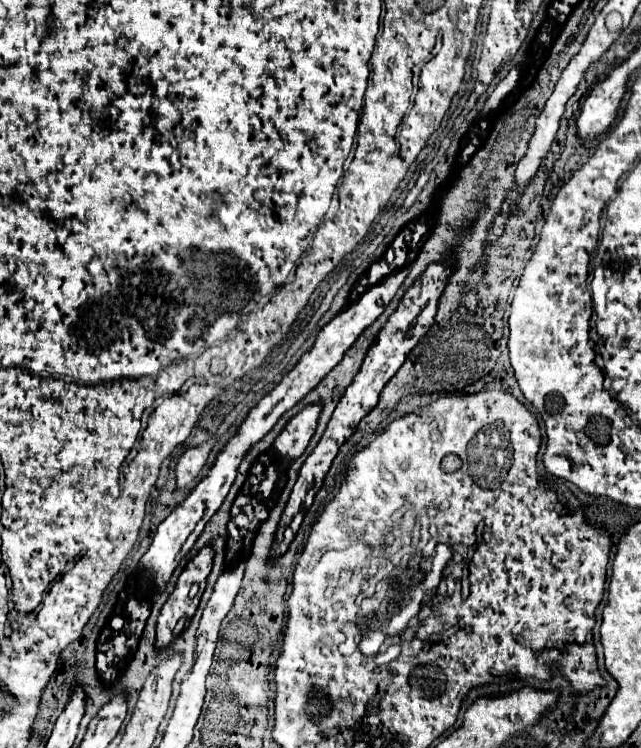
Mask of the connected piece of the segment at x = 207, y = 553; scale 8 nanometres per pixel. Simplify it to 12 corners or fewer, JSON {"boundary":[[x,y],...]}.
{"boundary":[[203,547],[177,579],[157,617],[157,645],[167,647],[179,619],[195,613],[213,551]]}

